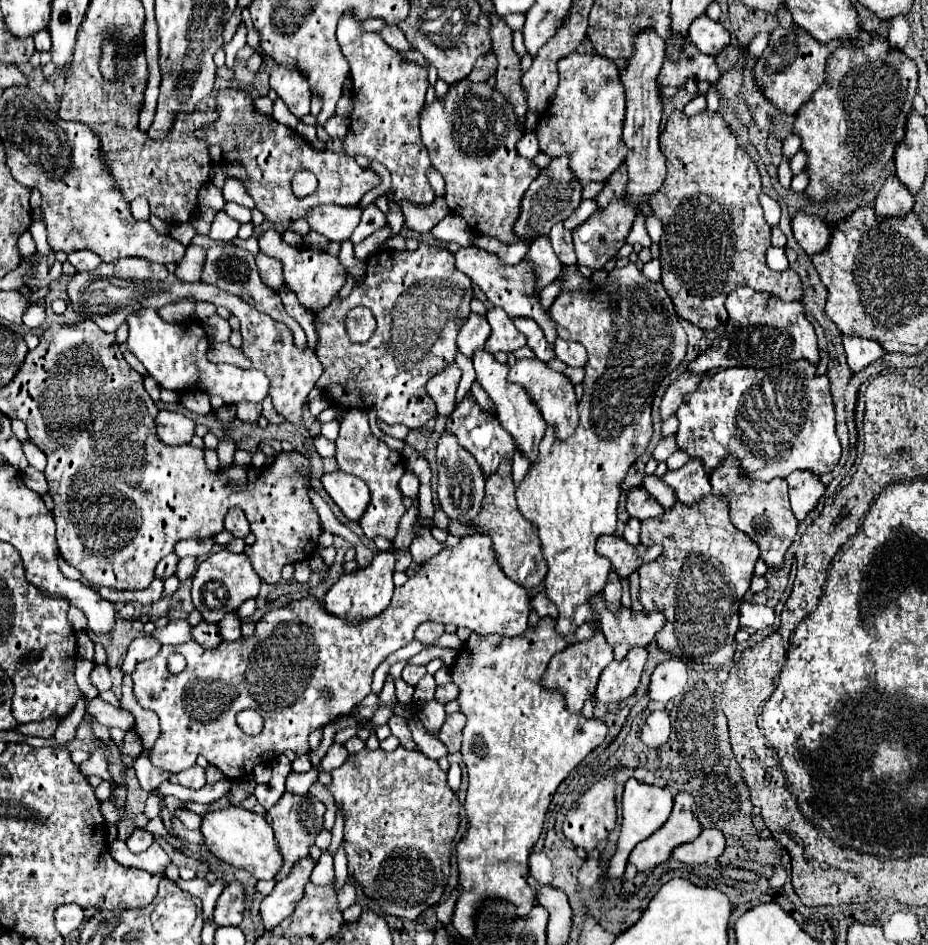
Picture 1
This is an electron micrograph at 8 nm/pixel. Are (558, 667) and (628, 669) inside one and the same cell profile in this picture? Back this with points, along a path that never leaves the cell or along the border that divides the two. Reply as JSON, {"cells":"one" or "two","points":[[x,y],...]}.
{"cells":"two","points":[[594,701],[595,692],[598,686],[600,675],[602,674],[602,671],[604,671],[604,669],[614,660]]}

